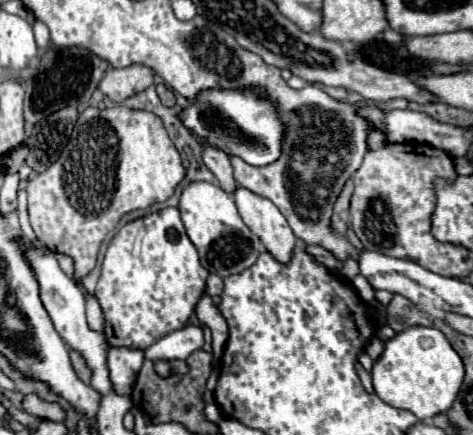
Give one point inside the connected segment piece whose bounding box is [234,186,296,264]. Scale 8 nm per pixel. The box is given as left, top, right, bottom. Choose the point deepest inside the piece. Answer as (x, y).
(261, 216)

